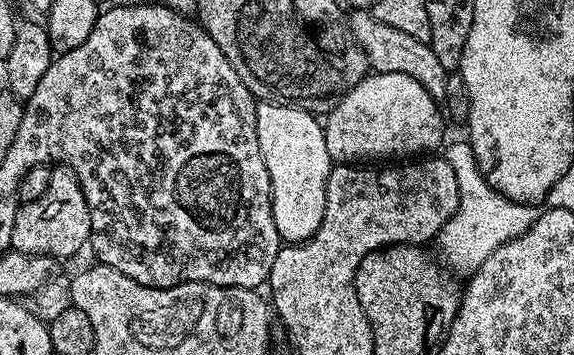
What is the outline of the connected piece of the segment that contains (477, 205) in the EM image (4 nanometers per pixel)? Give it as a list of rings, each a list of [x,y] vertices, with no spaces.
[[[462,140],[448,146],[445,147],[447,150],[444,150],[444,157],[452,172],[456,172],[460,200],[456,212],[438,234],[437,253],[455,275],[469,276],[480,268],[480,264],[484,264],[484,260],[488,260],[488,256],[492,256],[492,252],[496,252],[496,248],[521,236],[530,226],[532,213],[530,214],[531,207],[527,203],[513,202],[499,190],[490,187],[476,164],[469,141]]]

